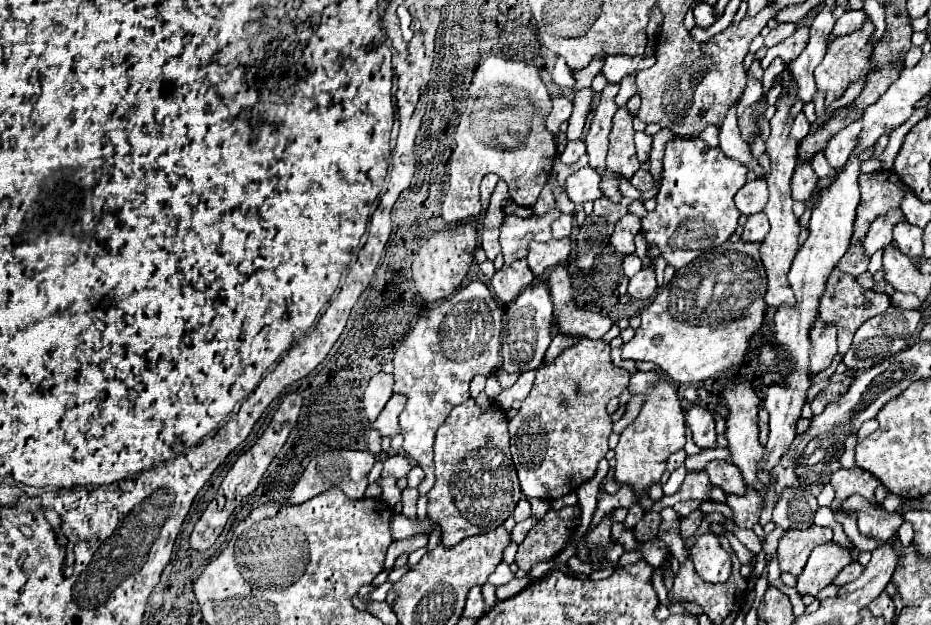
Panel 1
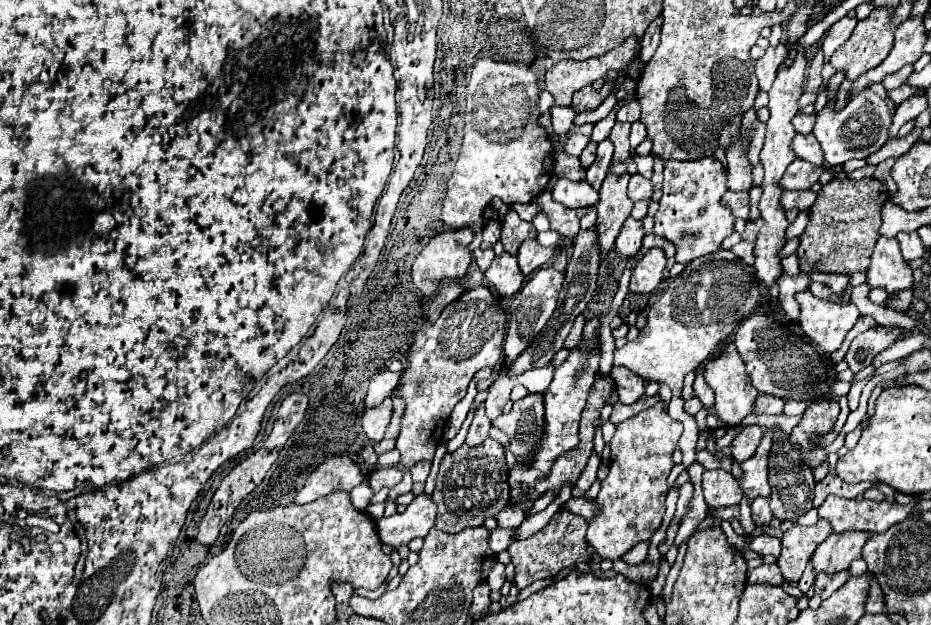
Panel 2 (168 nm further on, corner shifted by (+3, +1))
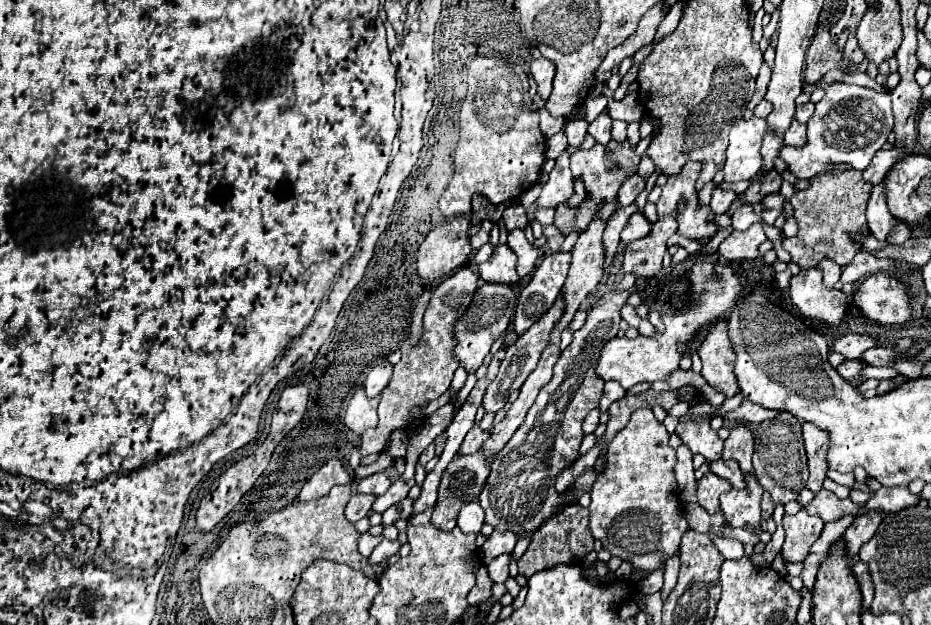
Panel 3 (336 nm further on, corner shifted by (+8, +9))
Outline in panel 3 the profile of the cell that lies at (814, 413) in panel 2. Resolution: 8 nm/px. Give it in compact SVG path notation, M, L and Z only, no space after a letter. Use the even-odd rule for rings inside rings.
M803 422L803 438L805 438L807 466L809 466L807 488L811 492L819 492L823 486L823 480L825 480L825 472L827 472L825 454L829 448L829 436L823 430L813 428L813 424Z

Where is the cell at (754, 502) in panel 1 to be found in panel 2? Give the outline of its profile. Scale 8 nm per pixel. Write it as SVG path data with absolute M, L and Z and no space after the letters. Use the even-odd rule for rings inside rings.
M756 498L754 502L752 502L752 520L756 522L756 524L766 524L766 522L770 522L772 520L772 510L770 510L770 506L768 506L768 498Z

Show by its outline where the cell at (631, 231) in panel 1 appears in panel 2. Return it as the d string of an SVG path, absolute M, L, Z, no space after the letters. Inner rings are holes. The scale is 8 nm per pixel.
M626 218L626 224L622 226L622 232L616 236L614 248L622 256L634 256L642 246L642 236L644 236L642 222L638 222L634 218Z

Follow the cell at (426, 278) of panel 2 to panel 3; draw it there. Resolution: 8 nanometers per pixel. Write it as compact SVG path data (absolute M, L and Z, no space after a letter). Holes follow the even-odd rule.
M459 216L433 228L425 236L417 258L417 272L423 280L435 282L451 274L455 268L467 264L471 254L467 230L467 218Z

